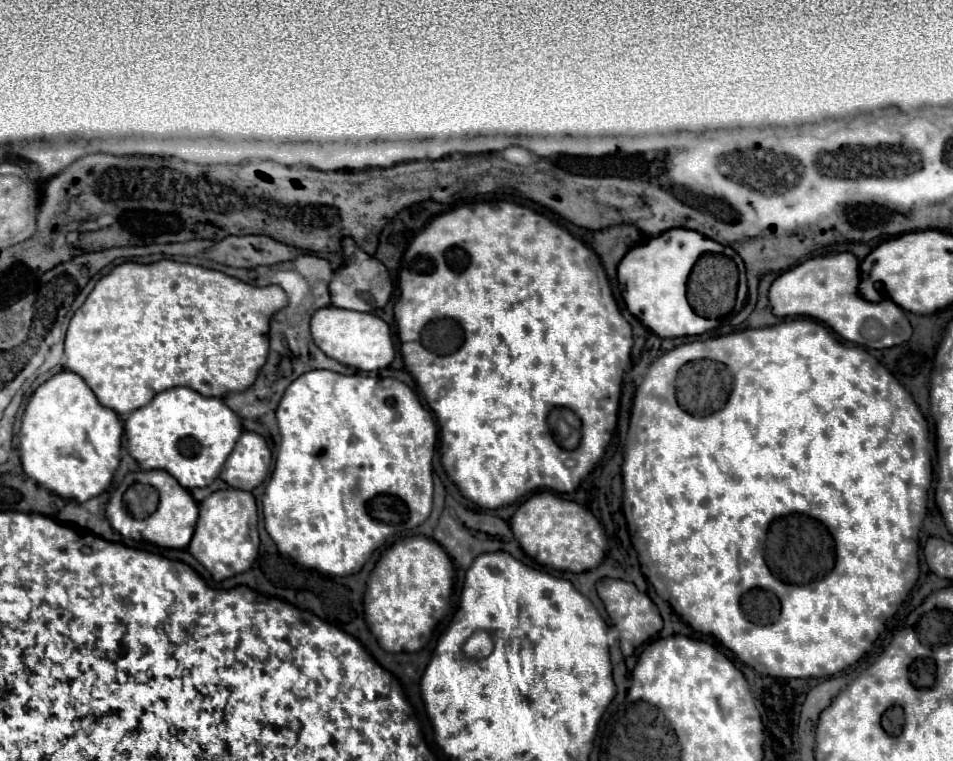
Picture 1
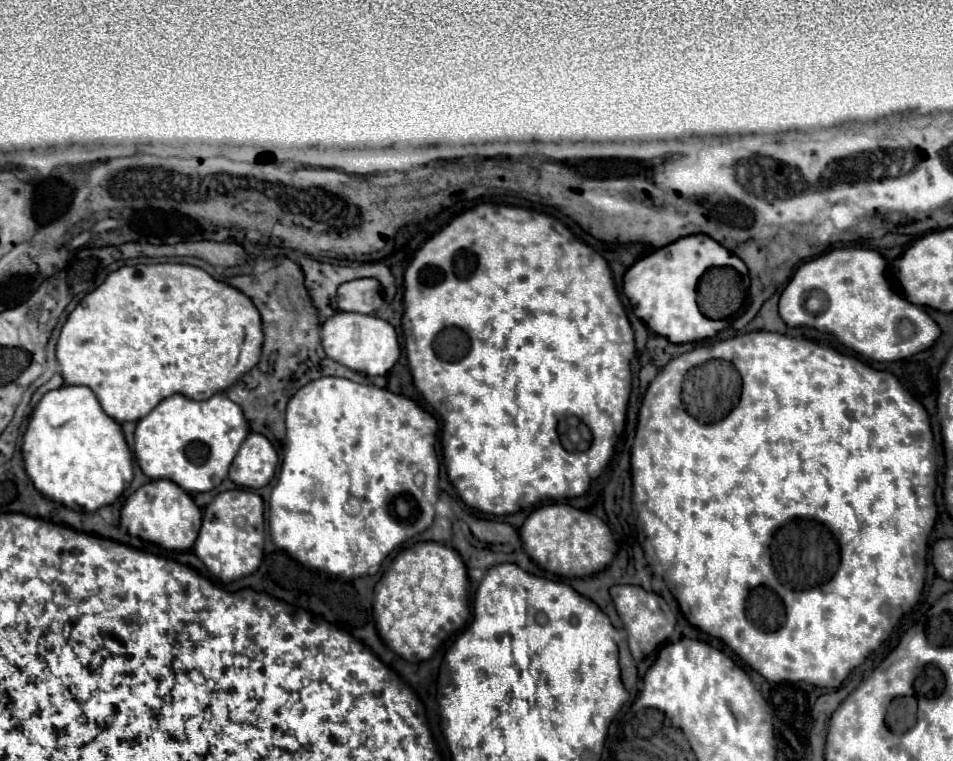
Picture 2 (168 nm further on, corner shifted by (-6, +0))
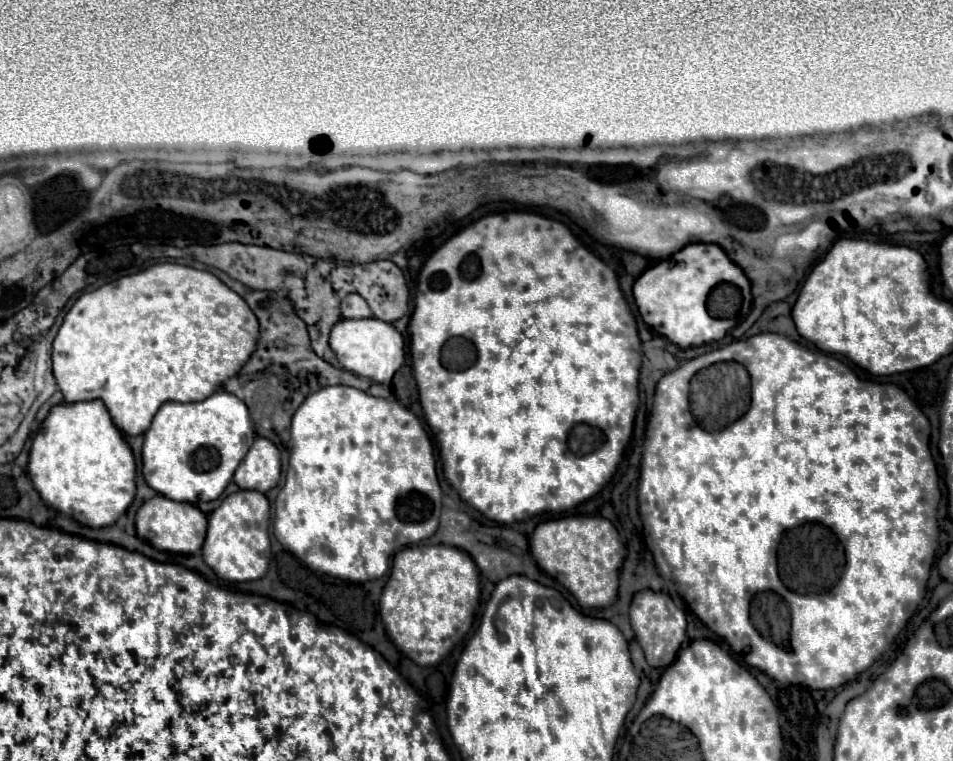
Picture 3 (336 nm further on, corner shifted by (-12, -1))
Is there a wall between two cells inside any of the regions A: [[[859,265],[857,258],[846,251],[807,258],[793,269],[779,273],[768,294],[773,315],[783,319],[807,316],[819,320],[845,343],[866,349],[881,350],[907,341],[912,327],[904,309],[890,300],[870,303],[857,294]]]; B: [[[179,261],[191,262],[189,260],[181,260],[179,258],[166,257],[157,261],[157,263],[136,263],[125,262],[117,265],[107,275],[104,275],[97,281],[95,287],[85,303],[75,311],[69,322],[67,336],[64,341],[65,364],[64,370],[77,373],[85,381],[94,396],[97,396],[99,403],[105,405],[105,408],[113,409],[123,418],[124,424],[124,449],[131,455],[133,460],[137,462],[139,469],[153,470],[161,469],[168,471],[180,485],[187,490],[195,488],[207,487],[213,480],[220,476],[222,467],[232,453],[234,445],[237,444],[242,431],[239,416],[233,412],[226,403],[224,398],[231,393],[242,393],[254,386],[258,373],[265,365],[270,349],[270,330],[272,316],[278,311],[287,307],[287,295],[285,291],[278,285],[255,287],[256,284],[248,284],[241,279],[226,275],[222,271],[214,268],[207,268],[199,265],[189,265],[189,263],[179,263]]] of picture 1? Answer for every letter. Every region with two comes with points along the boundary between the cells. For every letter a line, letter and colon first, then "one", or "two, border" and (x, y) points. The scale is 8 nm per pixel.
A: one
B: two, border (223, 399), (217, 396), (204, 396), (188, 386), (172, 386), (122, 417)

